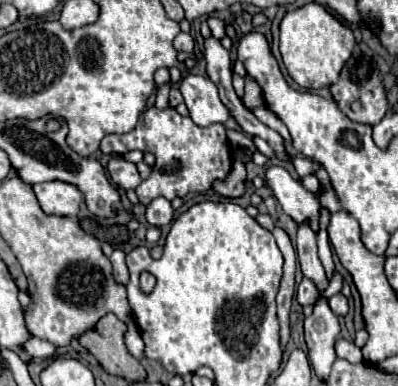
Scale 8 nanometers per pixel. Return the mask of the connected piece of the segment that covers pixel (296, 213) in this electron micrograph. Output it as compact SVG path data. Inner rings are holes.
M273 166L267 170L267 178L265 182L269 184L269 188L273 190L275 198L279 200L279 204L283 206L285 214L289 214L297 224L309 222L309 226L313 228L313 232L319 230L319 212L321 212L321 204L317 200L317 196L313 192L307 192L295 178L291 178L291 174L281 168L281 166Z

